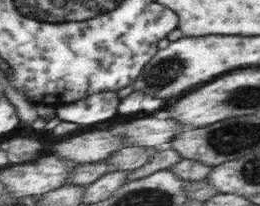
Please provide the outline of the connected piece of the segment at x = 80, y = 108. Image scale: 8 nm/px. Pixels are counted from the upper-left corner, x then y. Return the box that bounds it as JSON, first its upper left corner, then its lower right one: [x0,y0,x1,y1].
[58,91,120,125]

